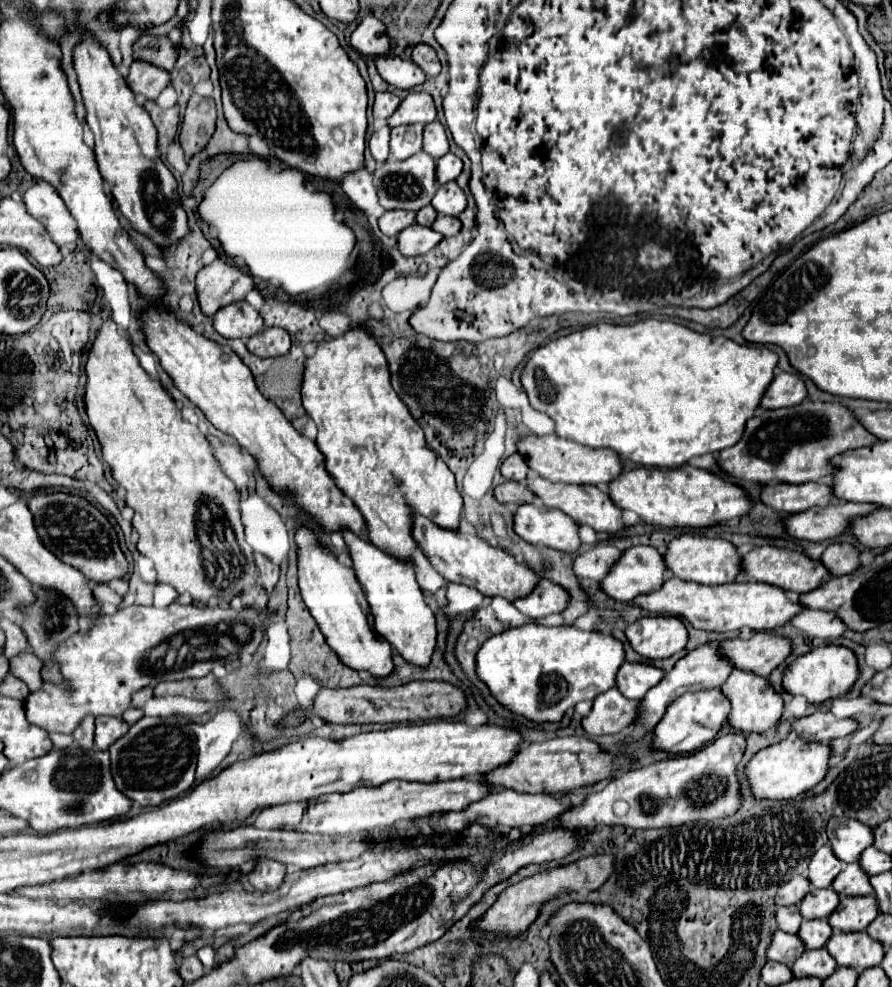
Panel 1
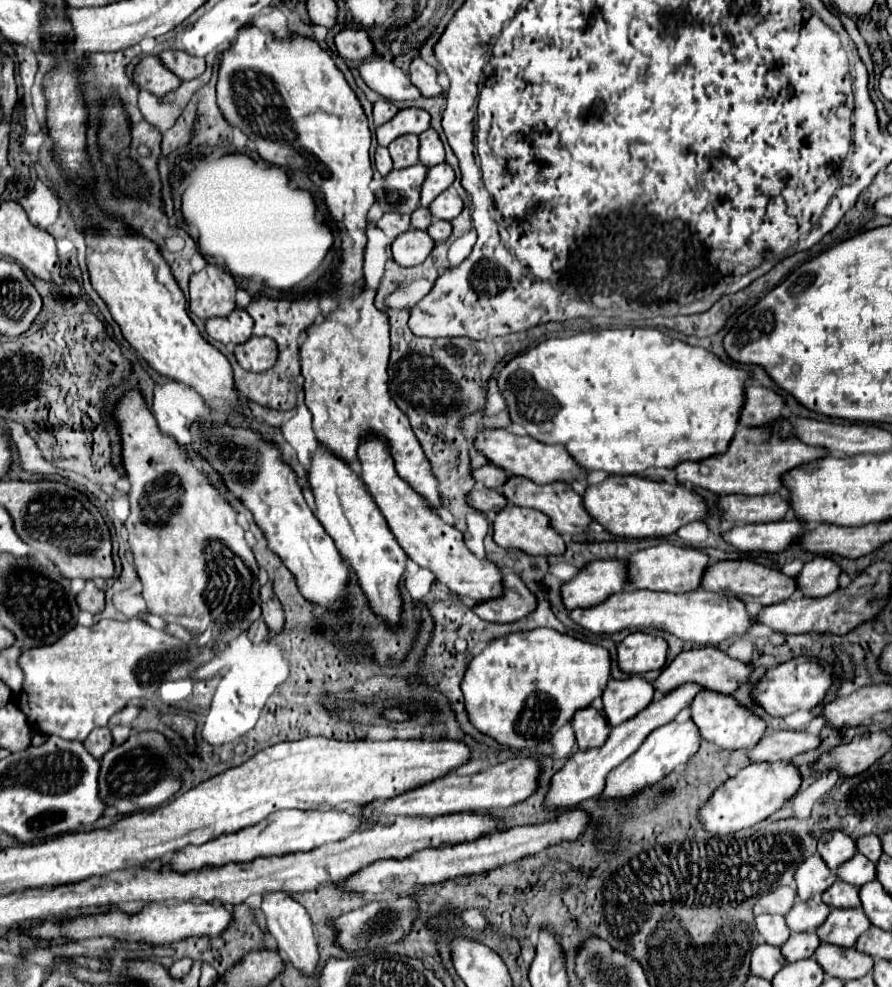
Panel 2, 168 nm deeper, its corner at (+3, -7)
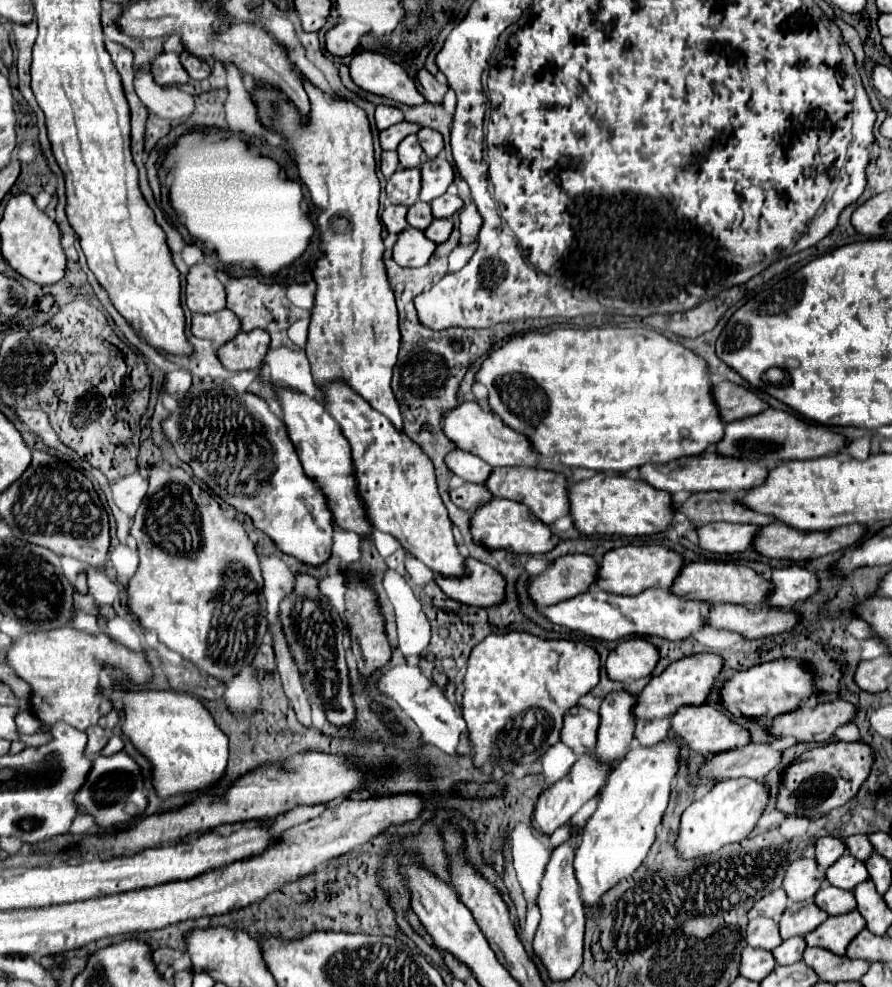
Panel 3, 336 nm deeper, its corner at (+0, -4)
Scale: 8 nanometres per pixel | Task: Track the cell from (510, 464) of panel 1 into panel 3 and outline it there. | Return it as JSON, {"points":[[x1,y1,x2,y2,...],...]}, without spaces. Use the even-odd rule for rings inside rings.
{"points":[[452,450,448,452,448,456,444,458,448,470,456,476,460,476,464,482,476,482,482,484,488,478,488,472,492,470,484,460,480,460,478,456,472,456,470,452,462,452,462,450]]}

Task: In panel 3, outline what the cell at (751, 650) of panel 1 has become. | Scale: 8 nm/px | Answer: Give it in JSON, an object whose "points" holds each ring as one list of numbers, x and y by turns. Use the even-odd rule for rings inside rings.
{"points":[[716,654,688,656,688,658,682,658,674,664,670,664,660,676,652,678,646,684,646,688,638,694,636,706,632,710,634,718,650,722,650,720,656,720,656,718,672,716,682,706,700,706,706,700,706,696,708,696,708,692,714,684,714,678,718,676,720,668,722,668,722,658,716,656]]}

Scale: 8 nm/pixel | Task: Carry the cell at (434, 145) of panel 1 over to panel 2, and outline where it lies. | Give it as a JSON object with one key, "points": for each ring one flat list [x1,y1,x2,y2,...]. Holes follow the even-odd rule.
{"points":[[427,129,425,133,421,133,419,141,421,141,419,161,425,167,433,167,433,165,445,163,445,149,443,149,443,143,441,143,441,139,439,139,435,129]]}

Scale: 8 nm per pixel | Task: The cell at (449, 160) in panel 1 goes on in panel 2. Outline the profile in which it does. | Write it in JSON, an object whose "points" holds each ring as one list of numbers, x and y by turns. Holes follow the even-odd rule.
{"points":[[441,163,429,169,427,179,423,183,423,191,421,191,421,207,429,207,429,203,443,193,455,179,455,173,451,169,449,163]]}

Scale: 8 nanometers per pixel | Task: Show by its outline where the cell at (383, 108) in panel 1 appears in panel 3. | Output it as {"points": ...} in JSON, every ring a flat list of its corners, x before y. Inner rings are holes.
{"points":[[376,106,376,126,378,130,386,130,392,124,398,124,404,120,404,114,396,106]]}

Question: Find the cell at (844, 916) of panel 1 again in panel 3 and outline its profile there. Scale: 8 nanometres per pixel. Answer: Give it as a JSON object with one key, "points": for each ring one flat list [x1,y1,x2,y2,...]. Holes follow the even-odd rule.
{"points":[[854,910,844,916,828,916,814,932,808,932,804,936,804,942,806,946,824,948,838,956,844,956,848,944,860,930,864,930,864,920,860,920,860,912]]}

